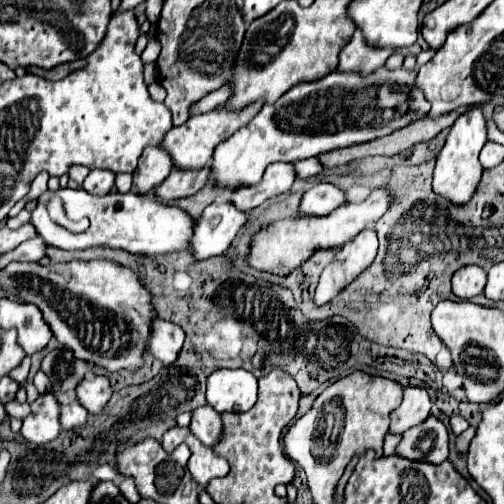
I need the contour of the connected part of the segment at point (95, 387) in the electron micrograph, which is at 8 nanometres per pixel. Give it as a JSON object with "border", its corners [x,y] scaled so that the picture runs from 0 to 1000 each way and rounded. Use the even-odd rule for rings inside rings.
{"border":[[[190,744],[183,752],[167,752],[155,768],[151,768],[151,784],[155,784],[155,796],[163,800],[163,808],[171,808],[175,819],[190,823],[198,819],[210,800],[218,796],[222,788],[222,768],[218,768],[218,756],[214,748],[206,744]]]}

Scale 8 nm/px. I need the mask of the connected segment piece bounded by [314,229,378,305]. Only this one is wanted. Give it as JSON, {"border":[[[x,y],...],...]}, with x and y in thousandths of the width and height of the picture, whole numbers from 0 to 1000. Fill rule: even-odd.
{"border":[[[742,454],[714,458],[698,478],[679,486],[667,514],[639,538],[627,569],[627,605],[651,601],[675,573],[683,573],[702,550],[710,550],[746,510],[750,470]]]}

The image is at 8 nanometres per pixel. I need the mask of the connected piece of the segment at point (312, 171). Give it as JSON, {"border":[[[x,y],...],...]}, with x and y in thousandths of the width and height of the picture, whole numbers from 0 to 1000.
{"border":[[[615,312],[615,315],[599,315],[599,319],[587,319],[583,323],[583,335],[591,343],[591,351],[619,351],[619,347],[631,347],[643,339],[643,327],[631,312]]]}

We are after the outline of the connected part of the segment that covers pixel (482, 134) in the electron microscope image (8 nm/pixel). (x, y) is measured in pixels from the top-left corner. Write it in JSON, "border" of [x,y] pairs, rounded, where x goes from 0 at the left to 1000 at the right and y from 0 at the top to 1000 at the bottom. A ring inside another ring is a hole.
{"border":[[[940,208],[925,224],[917,224],[909,232],[909,240],[901,240],[901,248],[893,252],[893,264],[885,272],[885,288],[877,292],[877,300],[869,304],[869,315],[865,315],[857,375],[869,387],[877,387],[881,395],[897,399],[901,407],[921,407],[937,391],[937,383],[944,379],[944,367],[952,359],[960,331],[948,319],[948,304],[964,280],[968,280],[964,232],[956,224],[956,212]]]}

